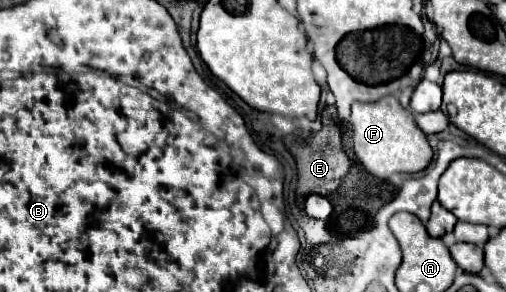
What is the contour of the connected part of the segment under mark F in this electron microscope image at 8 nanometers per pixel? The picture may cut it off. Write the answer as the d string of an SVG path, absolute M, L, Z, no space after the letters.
M385 96L377 102L353 102L351 118L353 148L365 170L377 178L389 178L397 172L421 172L429 166L433 150L413 120L413 114L399 104L395 96Z

